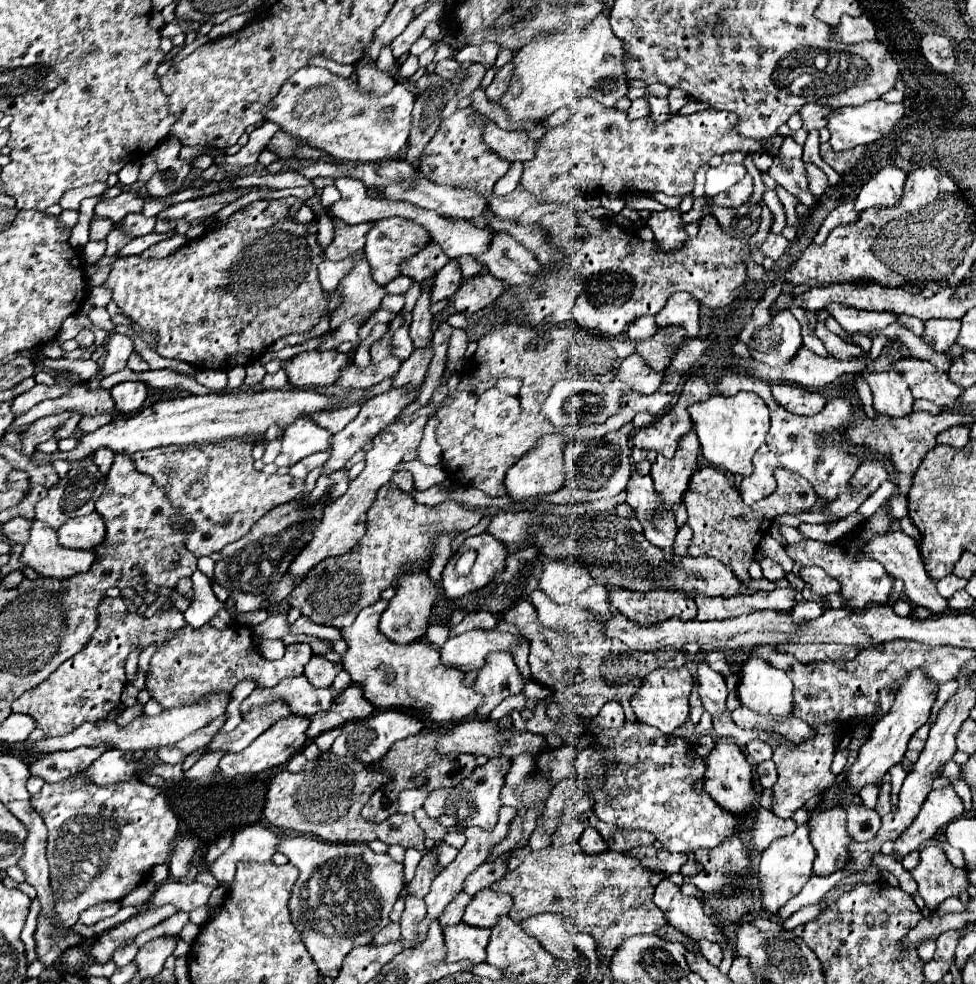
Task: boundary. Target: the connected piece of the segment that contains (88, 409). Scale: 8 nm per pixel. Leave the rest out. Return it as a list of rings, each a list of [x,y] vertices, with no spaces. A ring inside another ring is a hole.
[[[79,383],[75,385],[69,393],[61,395],[59,399],[49,399],[49,401],[41,401],[39,405],[35,405],[33,409],[29,409],[27,413],[19,415],[13,421],[13,427],[25,429],[29,427],[33,421],[47,417],[47,415],[59,415],[63,411],[81,411],[83,415],[101,415],[101,413],[109,413],[111,417],[117,417],[119,411],[115,409],[115,401],[111,397],[109,391],[101,391],[101,389],[87,389],[87,383]]]

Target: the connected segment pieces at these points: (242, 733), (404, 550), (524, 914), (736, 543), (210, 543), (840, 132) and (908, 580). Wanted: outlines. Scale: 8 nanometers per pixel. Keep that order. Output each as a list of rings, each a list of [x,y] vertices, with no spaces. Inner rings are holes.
[[[273,703],[273,705],[267,705],[267,707],[261,707],[261,709],[255,709],[251,711],[249,715],[243,717],[241,725],[231,731],[229,735],[227,733],[217,733],[217,737],[213,739],[213,743],[207,747],[207,751],[227,751],[227,753],[233,753],[233,751],[243,751],[245,747],[249,747],[263,731],[267,731],[277,719],[283,719],[287,717],[291,711],[289,707],[285,707],[283,703]]]
[[[389,481],[377,491],[377,499],[367,511],[367,519],[367,533],[353,551],[323,559],[287,597],[291,607],[299,609],[301,615],[317,625],[331,625],[337,629],[351,625],[361,609],[377,603],[381,591],[395,585],[405,565],[407,569],[425,567],[433,551],[433,535],[441,531],[467,531],[481,521],[481,513],[465,509],[455,501],[433,507],[419,505],[409,493]]]
[[[571,843],[529,851],[517,869],[509,871],[489,889],[509,893],[515,899],[511,919],[523,921],[539,913],[563,915],[595,939],[597,947],[601,947],[597,949],[599,957],[611,957],[613,947],[617,947],[621,939],[639,933],[657,933],[659,927],[667,925],[663,913],[651,913],[651,875],[653,873],[649,871],[641,871],[641,863],[629,859],[625,853],[605,851],[599,855],[587,855],[577,843]]]
[[[703,467],[693,473],[689,489],[683,495],[689,527],[693,529],[693,541],[689,545],[689,555],[693,557],[713,557],[733,569],[737,579],[749,581],[749,563],[755,559],[761,539],[767,535],[769,525],[779,513],[801,513],[817,503],[815,489],[797,473],[789,469],[775,469],[777,489],[773,495],[758,501],[752,506],[741,503],[739,493],[733,483],[733,473],[717,467]]]
[[[227,439],[219,445],[187,445],[179,449],[158,447],[131,455],[135,469],[153,477],[165,489],[167,499],[179,517],[193,525],[185,537],[185,545],[197,557],[221,551],[227,543],[241,539],[257,519],[275,505],[291,501],[305,485],[291,475],[267,475],[253,467],[253,443],[245,439]]]
[[[877,99],[873,103],[865,103],[861,107],[841,107],[827,117],[827,121],[829,121],[827,129],[831,131],[829,143],[831,143],[833,151],[847,151],[847,149],[853,149],[857,145],[873,143],[881,137],[891,135],[893,127],[903,117],[903,113],[905,113],[903,103],[885,103],[883,99]]]
[[[887,531],[883,535],[873,535],[871,541],[861,545],[861,551],[865,553],[865,557],[869,557],[873,561],[879,561],[891,577],[903,579],[905,593],[915,605],[923,605],[923,607],[931,609],[933,615],[939,615],[939,613],[945,611],[945,599],[937,593],[935,581],[931,581],[927,577],[927,571],[923,567],[923,561],[921,561],[921,555],[919,555],[919,549],[917,549],[915,541],[911,537],[907,537],[903,531]]]

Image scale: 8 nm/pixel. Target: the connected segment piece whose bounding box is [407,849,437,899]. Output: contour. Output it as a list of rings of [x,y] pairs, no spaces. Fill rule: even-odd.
[[[433,849],[431,855],[433,855],[433,857],[429,857],[429,855],[423,857],[423,861],[421,861],[419,867],[417,867],[417,873],[415,873],[413,881],[407,883],[409,895],[413,895],[413,897],[423,899],[423,897],[429,893],[431,881],[433,881],[433,877],[435,877],[435,875],[431,875],[431,869],[433,869],[433,863],[437,863],[437,849]]]

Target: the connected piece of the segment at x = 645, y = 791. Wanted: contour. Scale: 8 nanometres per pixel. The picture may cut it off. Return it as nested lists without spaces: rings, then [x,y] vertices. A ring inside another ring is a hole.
[[[625,723],[623,729],[605,729],[603,735],[597,735],[593,741],[599,741],[605,749],[615,753],[615,763],[609,763],[605,773],[605,785],[601,789],[593,789],[595,799],[595,815],[605,821],[613,823],[621,829],[643,829],[655,835],[655,839],[663,845],[663,849],[671,853],[693,853],[697,849],[713,849],[727,841],[735,831],[735,817],[719,807],[709,793],[697,793],[693,783],[703,779],[705,773],[705,759],[697,755],[693,747],[687,747],[683,739],[669,741],[665,735],[653,737],[653,729],[649,725]]]

